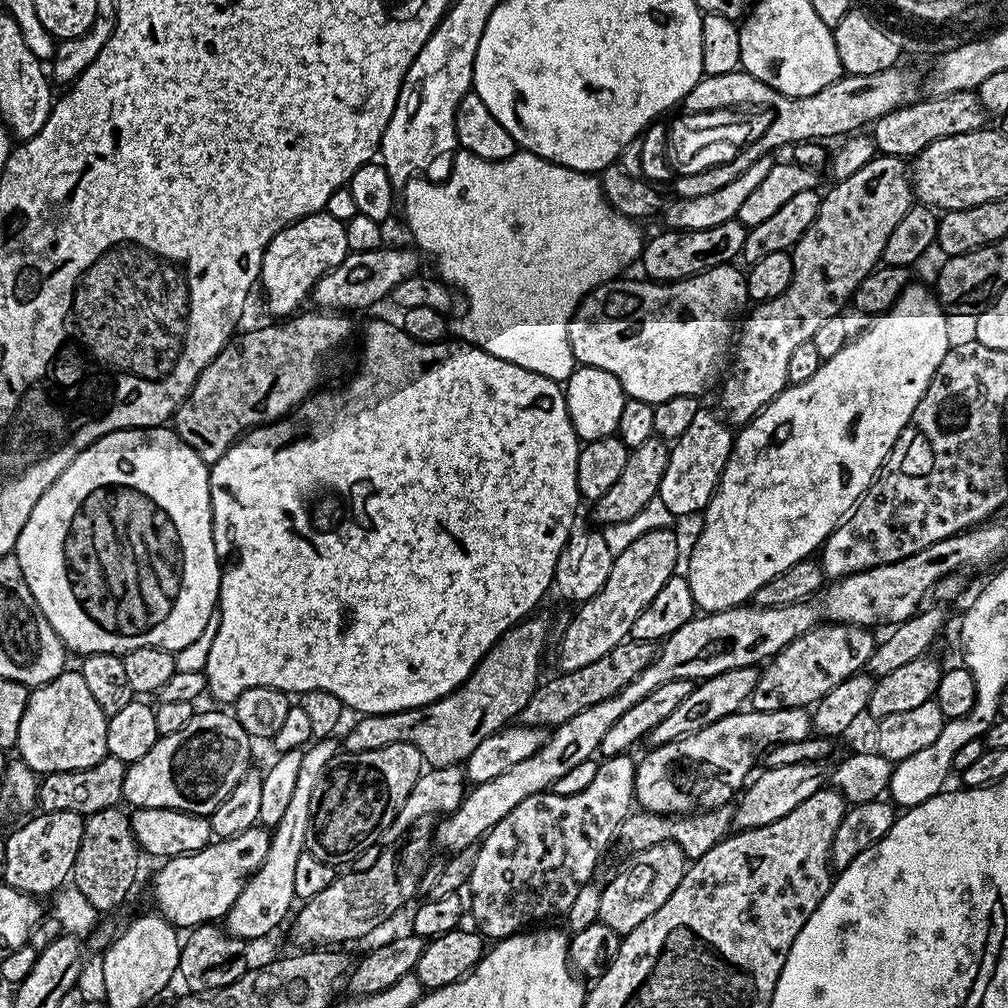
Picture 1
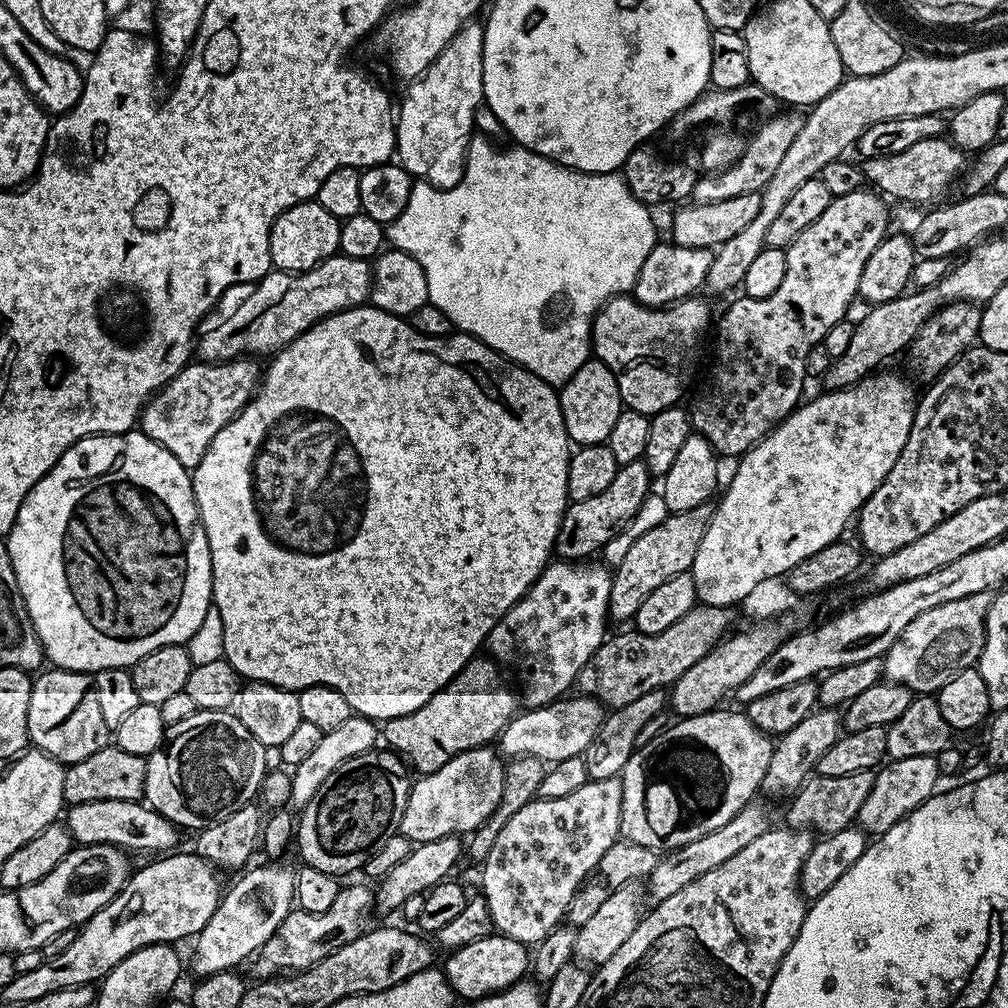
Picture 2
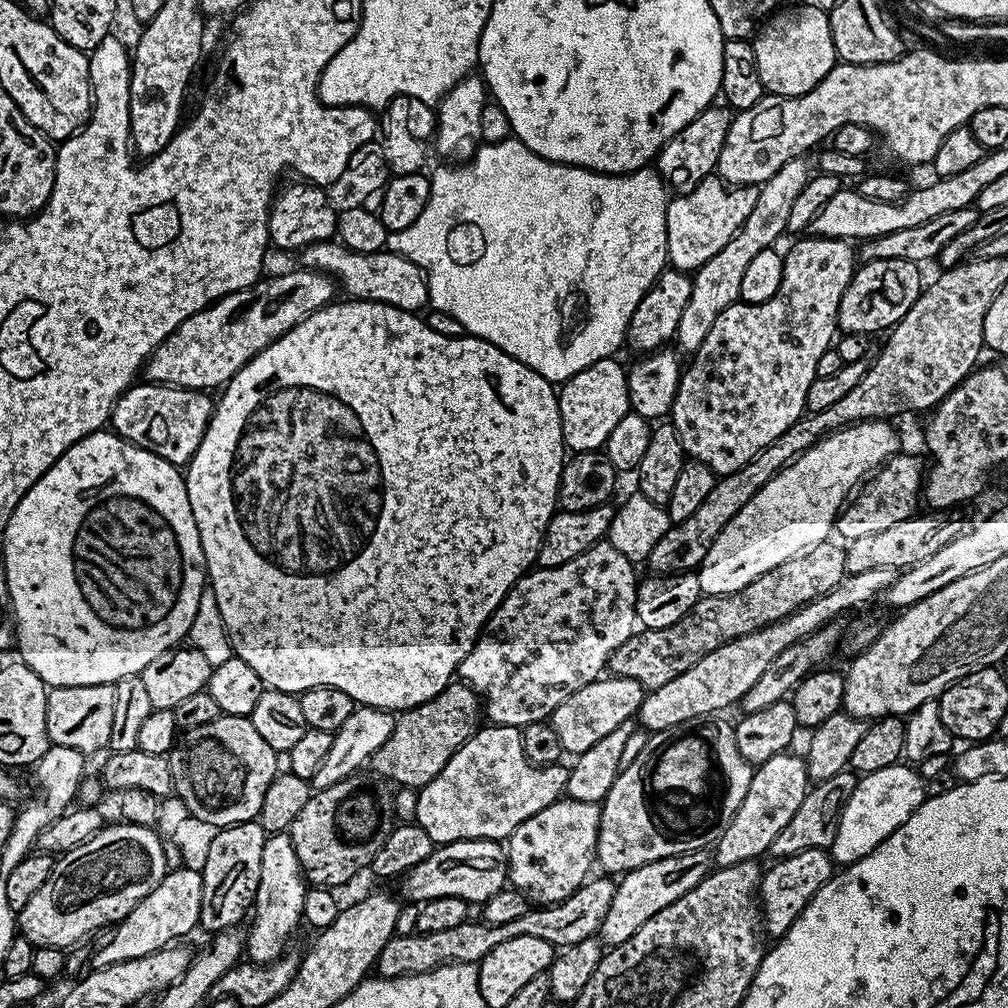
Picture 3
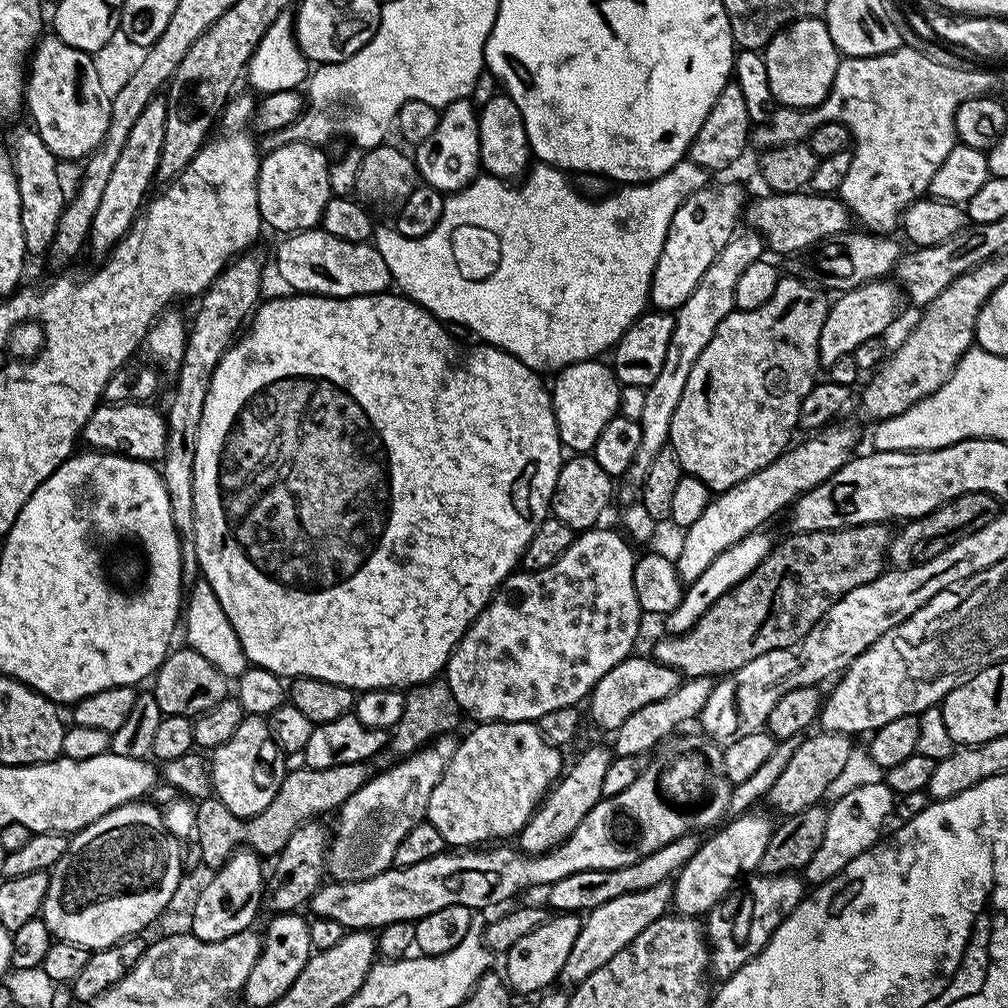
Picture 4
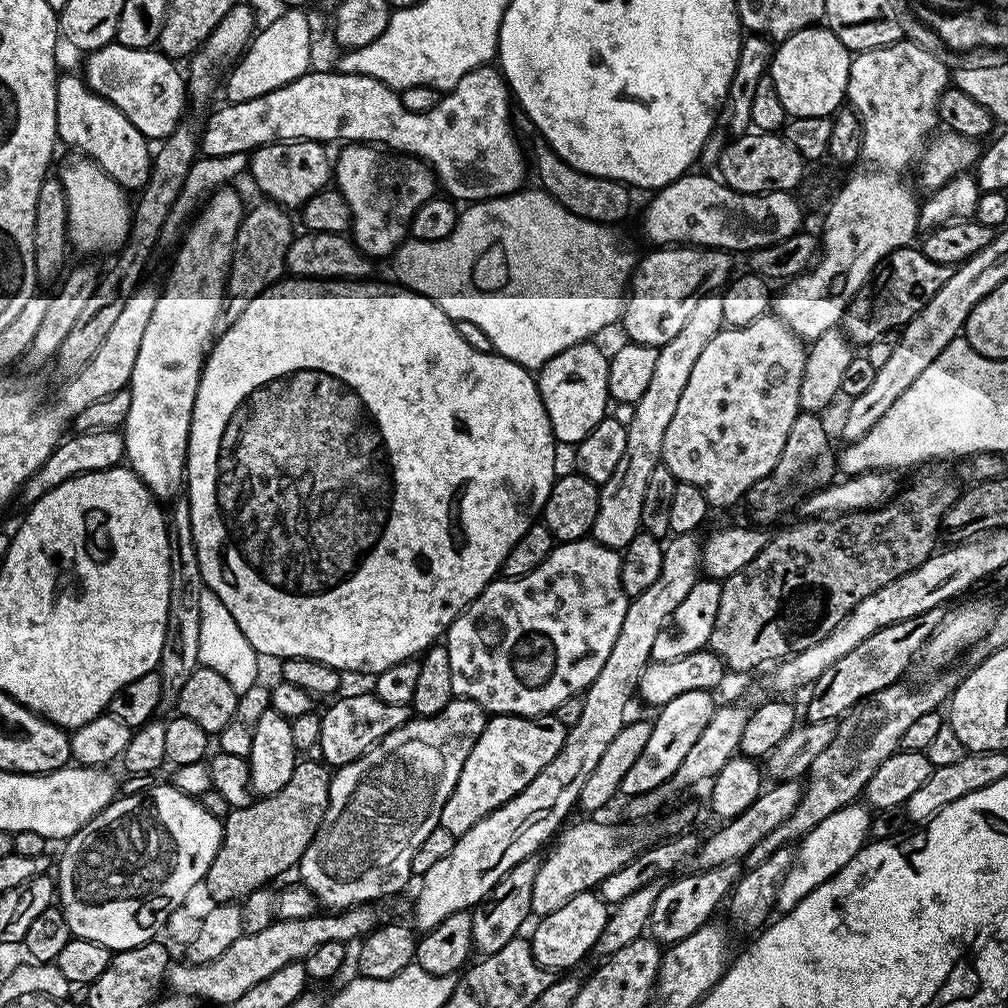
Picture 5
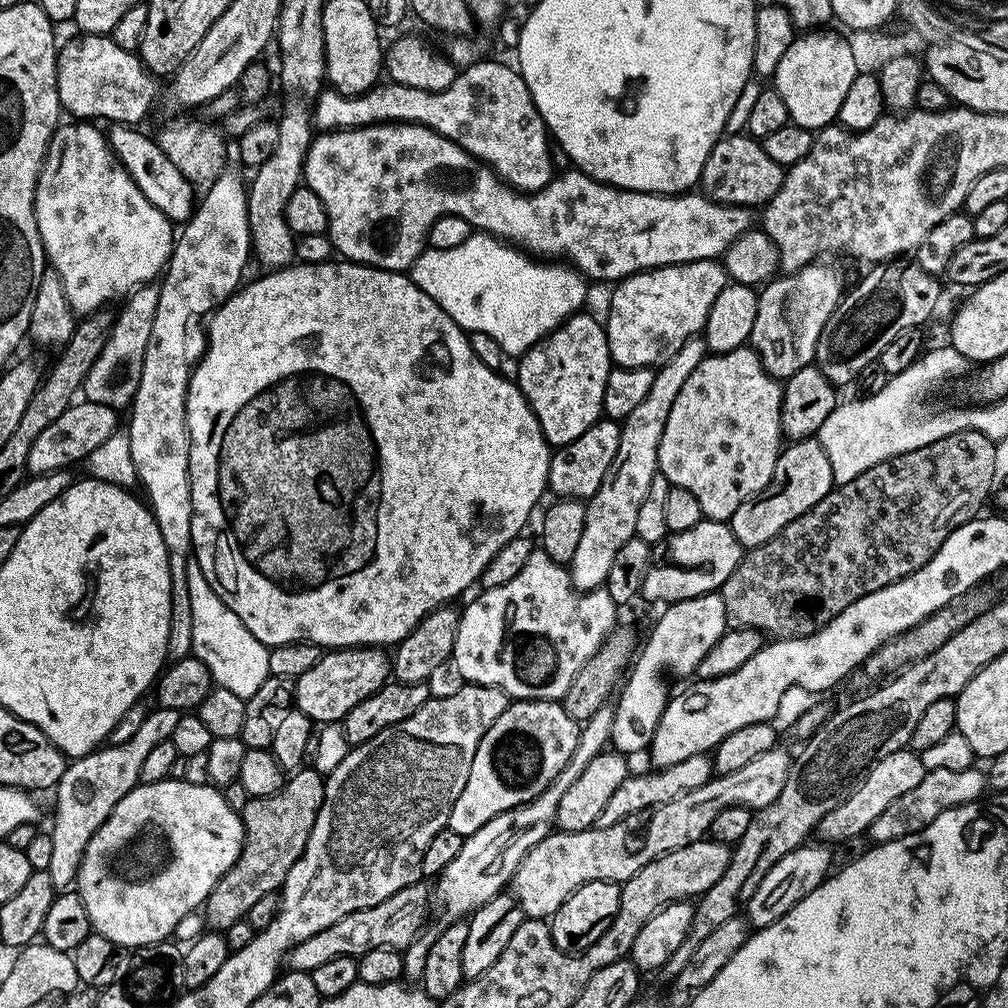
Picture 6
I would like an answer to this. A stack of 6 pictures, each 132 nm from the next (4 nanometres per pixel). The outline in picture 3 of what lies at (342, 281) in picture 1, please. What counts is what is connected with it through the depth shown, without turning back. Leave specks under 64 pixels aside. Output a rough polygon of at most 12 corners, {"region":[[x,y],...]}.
{"region":[[299,270],[196,312],[142,376],[223,389],[273,340],[333,303]]}

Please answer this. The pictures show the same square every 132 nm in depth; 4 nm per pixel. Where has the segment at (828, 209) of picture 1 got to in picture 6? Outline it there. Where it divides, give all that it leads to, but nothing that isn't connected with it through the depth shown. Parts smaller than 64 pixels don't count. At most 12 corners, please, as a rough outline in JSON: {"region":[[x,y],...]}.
{"region":[[751,346],[686,378],[656,467],[731,521],[782,451],[781,381]]}

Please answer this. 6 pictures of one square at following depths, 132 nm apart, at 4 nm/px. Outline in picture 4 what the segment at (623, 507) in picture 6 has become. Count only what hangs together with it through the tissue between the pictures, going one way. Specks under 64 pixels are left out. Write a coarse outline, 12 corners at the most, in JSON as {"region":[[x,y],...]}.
{"region":[[737,231],[674,315],[658,379],[643,389],[642,442],[627,479],[644,483],[698,354],[736,308],[746,266],[765,255]]}

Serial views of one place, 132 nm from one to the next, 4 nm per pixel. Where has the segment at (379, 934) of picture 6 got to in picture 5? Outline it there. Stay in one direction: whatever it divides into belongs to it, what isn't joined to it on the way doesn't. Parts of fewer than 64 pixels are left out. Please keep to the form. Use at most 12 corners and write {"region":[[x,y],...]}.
{"region":[[368,906],[273,919],[214,962],[173,963],[173,993],[231,1006],[274,970],[377,927]]}

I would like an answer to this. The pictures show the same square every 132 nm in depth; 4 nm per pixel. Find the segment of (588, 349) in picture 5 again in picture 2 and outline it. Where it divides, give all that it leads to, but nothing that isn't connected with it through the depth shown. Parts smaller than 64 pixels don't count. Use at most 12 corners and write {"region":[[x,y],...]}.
{"region":[[590,358],[559,389],[573,445],[605,443],[620,384]]}

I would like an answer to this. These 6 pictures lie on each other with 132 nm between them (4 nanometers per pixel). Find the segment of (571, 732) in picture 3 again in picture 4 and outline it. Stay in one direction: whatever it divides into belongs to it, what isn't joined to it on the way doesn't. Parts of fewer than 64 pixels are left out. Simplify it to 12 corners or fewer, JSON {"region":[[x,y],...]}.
{"region":[[647,655],[618,662],[589,693],[593,722],[615,733],[674,694],[679,672]]}

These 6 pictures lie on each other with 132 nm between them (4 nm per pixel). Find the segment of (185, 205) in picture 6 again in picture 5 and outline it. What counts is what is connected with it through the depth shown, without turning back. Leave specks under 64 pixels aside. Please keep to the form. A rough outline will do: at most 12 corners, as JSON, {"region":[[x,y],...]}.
{"region":[[79,75],[56,81],[56,134],[125,190],[148,180],[150,141]]}

